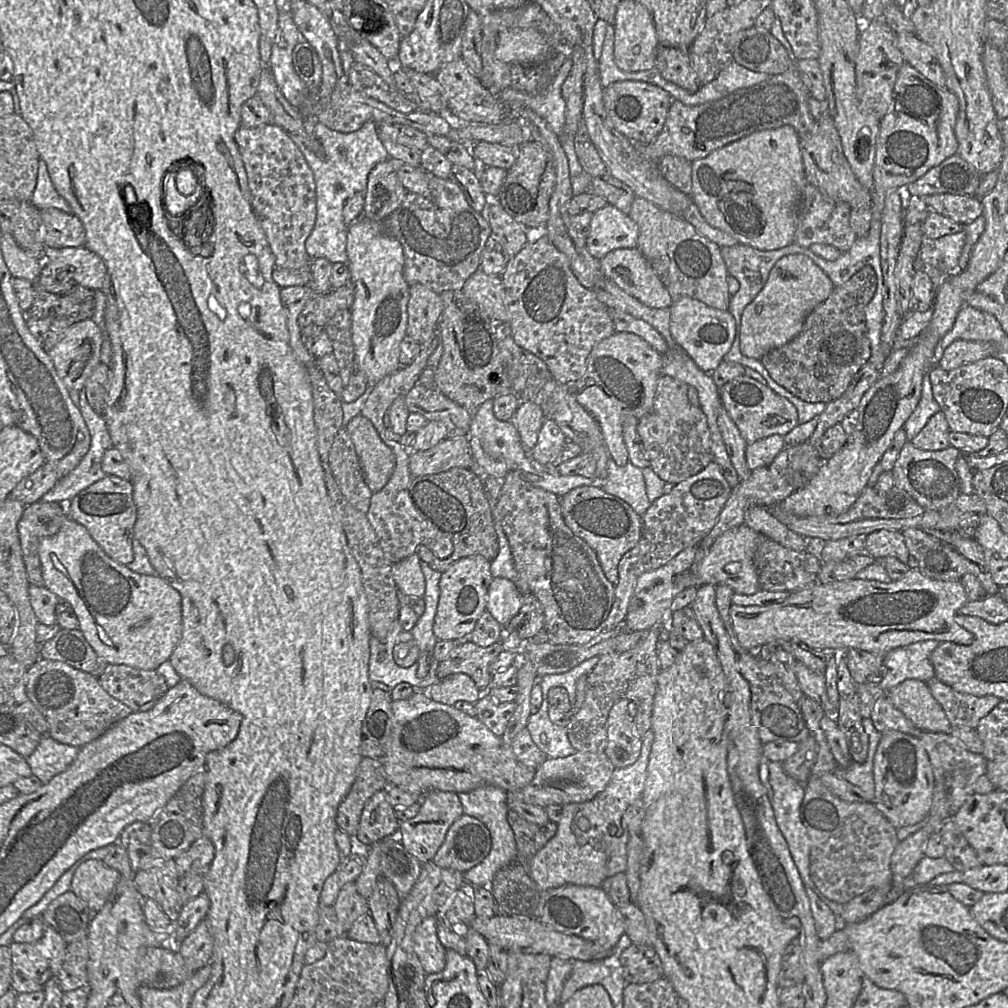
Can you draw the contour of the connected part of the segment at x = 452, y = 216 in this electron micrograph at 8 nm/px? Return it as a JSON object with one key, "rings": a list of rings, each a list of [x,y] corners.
{"rings":[[[430,175],[429,196],[406,192],[401,205],[383,221],[385,233],[397,239],[403,247],[404,278],[409,286],[423,284],[440,294],[448,290],[462,290],[468,279],[480,268],[483,252],[492,242],[492,229],[483,213],[474,210],[462,189],[448,178]]]}

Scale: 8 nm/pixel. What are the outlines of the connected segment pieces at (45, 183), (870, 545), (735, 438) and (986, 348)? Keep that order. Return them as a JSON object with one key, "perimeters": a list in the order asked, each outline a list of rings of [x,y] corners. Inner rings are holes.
{"perimeters":[[[[41,158],[39,160],[36,187],[30,202],[39,210],[56,208],[65,213],[73,214],[71,206],[54,188],[47,165]]],[[[879,530],[872,532],[865,539],[865,553],[876,559],[893,556],[903,563],[910,558],[901,531]]],[[[723,406],[717,417],[717,425],[725,443],[727,453],[738,476],[741,480],[747,479],[752,472],[747,466],[745,457],[748,444],[741,436],[738,427]]],[[[958,339],[944,350],[934,366],[948,371],[993,356],[995,352],[996,348],[992,343]]]]}

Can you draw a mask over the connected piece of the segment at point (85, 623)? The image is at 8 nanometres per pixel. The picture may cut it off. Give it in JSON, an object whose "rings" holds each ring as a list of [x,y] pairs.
{"rings":[[[71,518],[66,520],[56,534],[40,540],[38,554],[44,587],[56,594],[60,601],[65,601],[72,607],[78,619],[78,629],[83,633],[87,642],[101,659],[108,664],[128,665],[143,670],[156,670],[163,662],[169,661],[169,657],[178,644],[182,633],[181,596],[179,592],[171,587],[164,579],[156,574],[147,575],[133,572],[125,565],[115,562],[95,542],[87,530]]]}

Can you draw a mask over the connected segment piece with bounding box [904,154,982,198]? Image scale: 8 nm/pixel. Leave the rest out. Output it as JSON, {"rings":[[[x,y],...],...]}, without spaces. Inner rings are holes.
{"rings":[[[955,154],[908,184],[904,191],[914,198],[943,193],[975,195],[981,179],[982,175],[971,164]]]}

